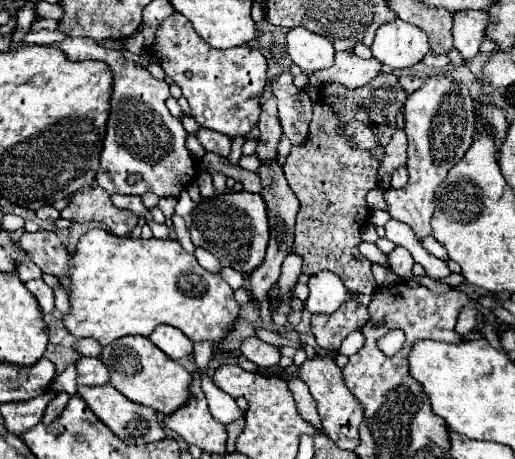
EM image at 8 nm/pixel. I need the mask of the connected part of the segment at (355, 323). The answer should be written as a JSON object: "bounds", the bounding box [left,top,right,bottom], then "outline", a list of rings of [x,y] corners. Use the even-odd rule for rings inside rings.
{"bounds":[312,291,370,351],"outline":[[[348,291],[346,303],[338,307],[332,315],[312,315],[312,335],[316,337],[316,343],[326,351],[338,351],[342,341],[352,331],[360,331],[364,323],[370,321],[368,307],[360,305],[356,301],[356,293]]]}

